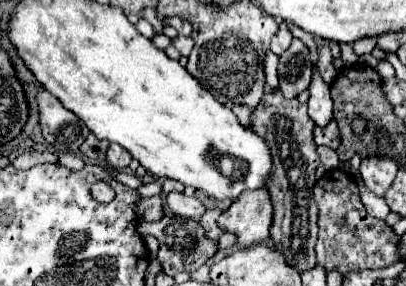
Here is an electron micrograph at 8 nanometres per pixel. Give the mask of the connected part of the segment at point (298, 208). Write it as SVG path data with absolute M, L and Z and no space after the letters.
M279 90L265 94L257 108L251 112L251 128L261 136L273 156L273 170L267 178L271 190L275 214L271 226L271 240L287 260L299 270L311 270L315 266L315 242L317 242L317 204L313 200L313 186L317 182L315 168L319 166L317 144L313 142L313 120L307 116L307 106L295 100L285 100Z

